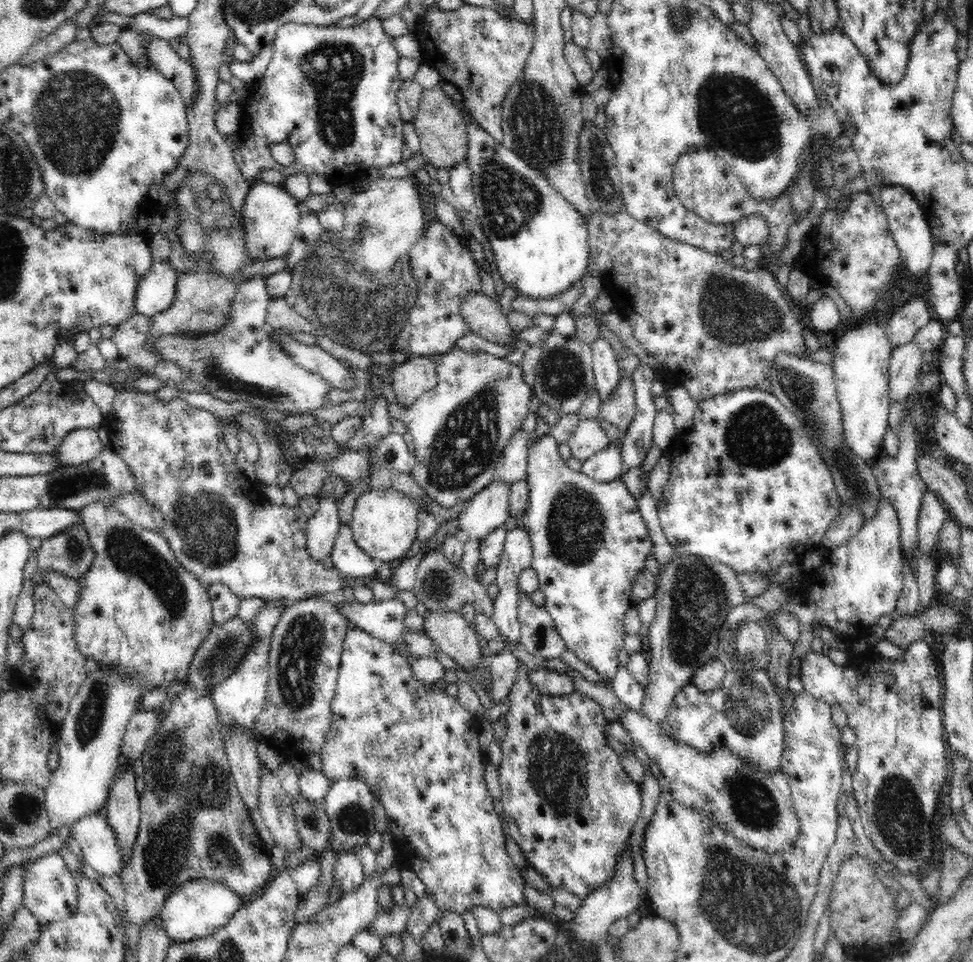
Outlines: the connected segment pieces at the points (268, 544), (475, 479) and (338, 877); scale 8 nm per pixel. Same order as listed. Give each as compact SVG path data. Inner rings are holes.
M118 387L111 412L105 417L110 448L136 476L136 492L142 493L148 503L160 509L165 523L162 536L178 561L198 577L200 584L208 587L222 583L241 599L286 599L288 602L324 592L339 593L346 586L372 586L373 576L342 577L333 564L312 561L306 539L309 517L298 505L272 504L261 492L257 481L243 474L226 445L222 423L212 412L192 408L178 397L163 404L156 391L132 392Z
M452 348L448 353L435 357L437 385L427 391L412 406L402 408L389 402L389 416L400 420L414 437L414 466L409 474L424 492L438 504L452 508L462 500L468 501L481 489L494 481L497 463L508 440L520 430L523 420L530 412L533 387L522 379L522 367L506 361L505 358L480 352Z
M351 849L340 851L335 864L335 886L342 889L342 894L356 892L364 882L364 868L358 859L358 856Z

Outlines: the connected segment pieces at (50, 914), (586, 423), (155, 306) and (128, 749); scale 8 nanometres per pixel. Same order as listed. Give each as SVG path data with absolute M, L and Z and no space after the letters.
M53 852L26 863L23 870L25 870L23 906L36 916L41 925L68 919L76 914L78 886L73 873L68 870L59 853Z
M596 419L580 421L578 428L567 441L572 455L583 463L598 454L600 450L610 444L606 432L600 427Z
M155 261L137 286L135 312L153 317L168 310L175 297L177 276L168 261Z
M157 710L136 711L128 721L124 738L122 738L122 746L120 746L120 762L117 769L125 769L126 765L132 765L136 758L142 756L147 742L155 735L162 722L162 716Z

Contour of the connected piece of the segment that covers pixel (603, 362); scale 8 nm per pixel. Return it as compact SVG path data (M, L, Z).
M602 337L596 338L591 344L593 352L593 377L595 378L595 388L600 401L604 403L616 390L620 382L620 369L616 355L608 341Z

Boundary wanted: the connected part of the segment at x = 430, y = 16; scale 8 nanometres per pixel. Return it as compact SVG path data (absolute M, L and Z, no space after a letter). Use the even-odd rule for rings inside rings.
M469 3L456 10L440 10L434 6L420 16L414 34L424 51L421 63L429 65L445 82L454 85L467 101L477 125L503 144L502 102L532 54L533 22L526 24L519 18L500 15L498 10Z

